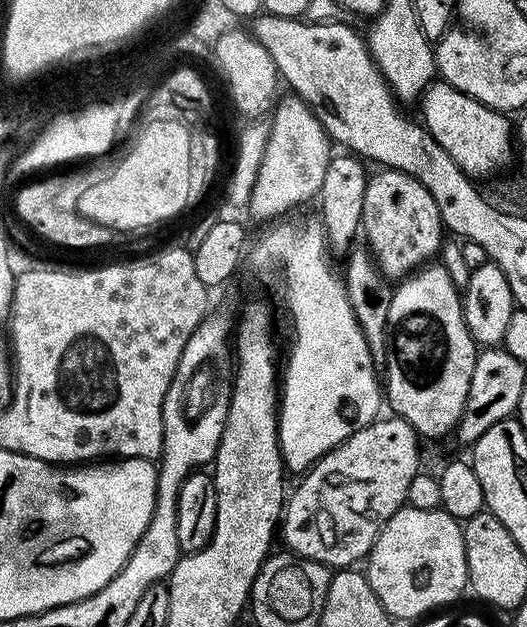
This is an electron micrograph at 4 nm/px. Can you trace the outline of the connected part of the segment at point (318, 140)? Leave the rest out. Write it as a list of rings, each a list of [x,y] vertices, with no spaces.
[[[286,94],[273,105],[269,117],[270,133],[267,148],[252,186],[248,210],[258,220],[273,221],[293,213],[297,204],[310,200],[321,193],[324,174],[332,159],[332,141],[318,115],[300,97]]]

